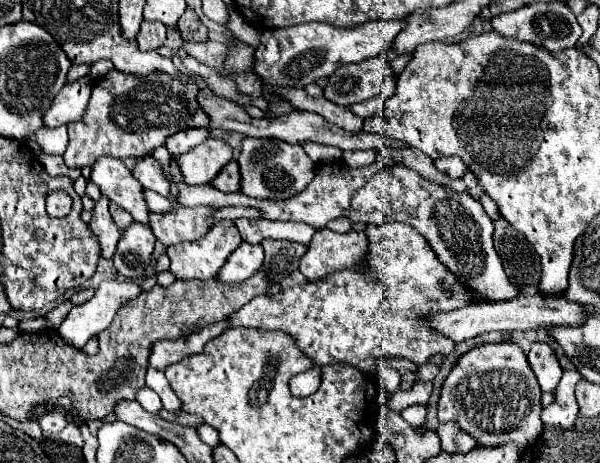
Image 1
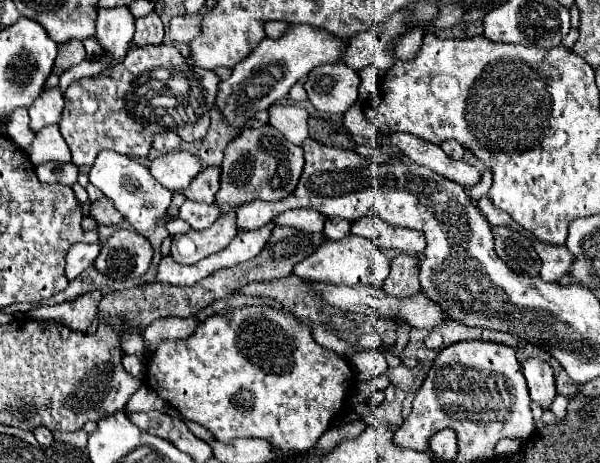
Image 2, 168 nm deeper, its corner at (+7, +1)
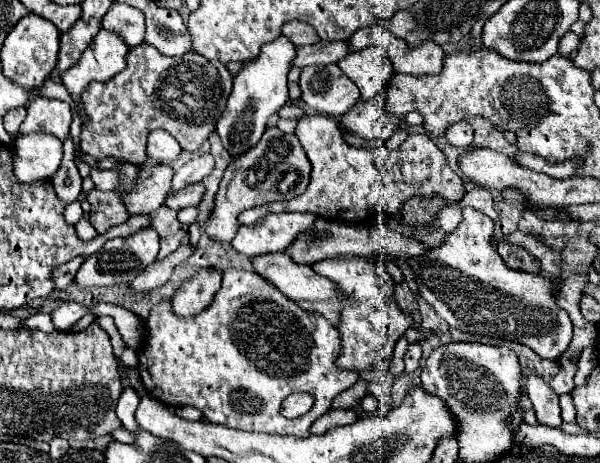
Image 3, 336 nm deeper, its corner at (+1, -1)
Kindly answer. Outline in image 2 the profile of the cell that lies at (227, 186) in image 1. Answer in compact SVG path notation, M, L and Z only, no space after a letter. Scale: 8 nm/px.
M207 166L203 168L201 174L191 182L189 188L185 188L185 196L195 202L207 202L213 204L213 198L219 190L219 178L221 178L221 168L219 166Z

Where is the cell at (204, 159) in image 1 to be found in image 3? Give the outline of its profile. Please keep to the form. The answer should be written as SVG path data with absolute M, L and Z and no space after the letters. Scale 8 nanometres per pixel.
M157 164L151 168L141 166L139 184L135 184L135 192L131 192L127 200L123 200L129 216L155 212L169 194L169 184L173 174L175 174L173 168L167 164Z

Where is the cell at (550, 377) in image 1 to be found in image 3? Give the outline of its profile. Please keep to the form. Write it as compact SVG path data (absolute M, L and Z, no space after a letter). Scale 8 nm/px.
M537 374L529 376L525 382L525 392L533 402L535 416L539 424L559 428L563 424L561 410L559 410L559 396L551 390L551 386Z

